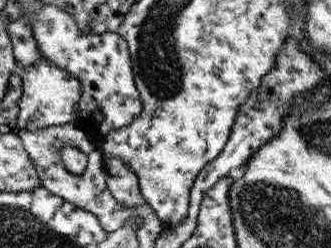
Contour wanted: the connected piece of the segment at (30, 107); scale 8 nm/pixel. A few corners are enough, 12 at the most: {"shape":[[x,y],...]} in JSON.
{"shape":[[53,64],[17,71],[17,130],[77,123],[82,84]]}

